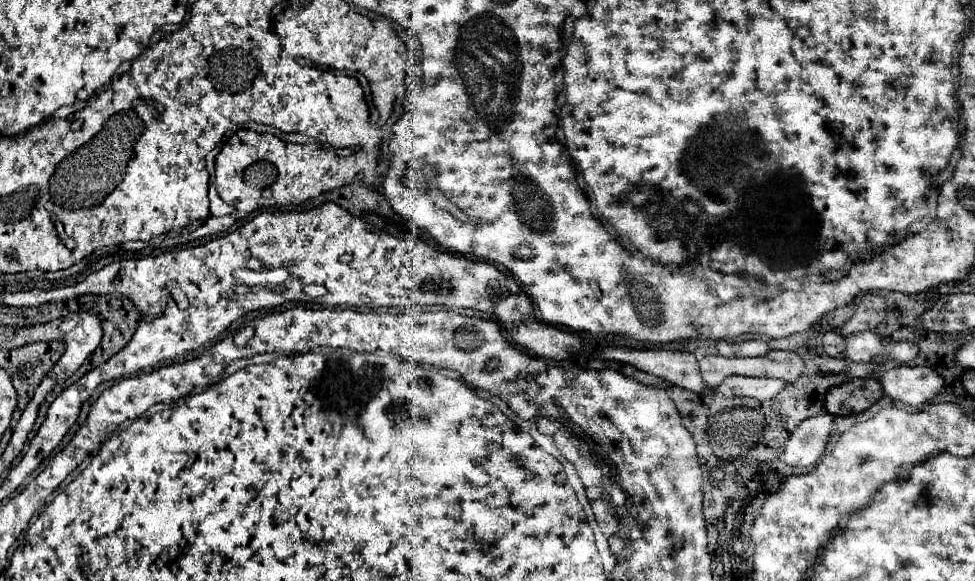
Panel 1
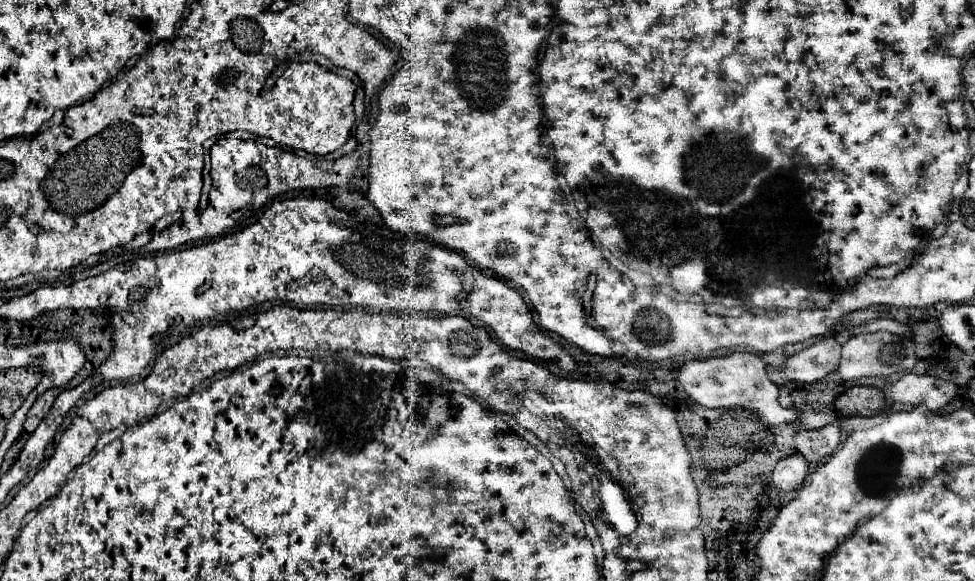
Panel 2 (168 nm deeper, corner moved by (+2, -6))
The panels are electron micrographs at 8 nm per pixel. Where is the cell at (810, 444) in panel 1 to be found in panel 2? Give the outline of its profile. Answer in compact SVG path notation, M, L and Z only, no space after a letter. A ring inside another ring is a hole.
M800 453L784 457L774 467L772 483L780 491L794 491L794 489L798 489L802 485L804 477L808 473L808 467L810 467L810 463Z

